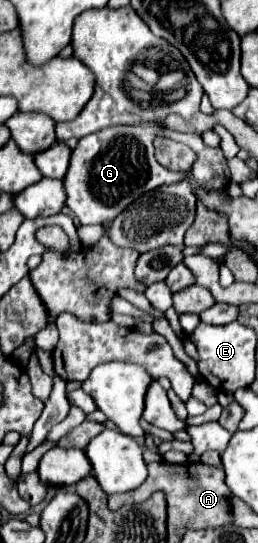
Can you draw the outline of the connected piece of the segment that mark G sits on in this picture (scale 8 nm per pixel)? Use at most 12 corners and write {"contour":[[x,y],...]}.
{"contour":[[160,123],[114,125],[72,151],[66,205],[82,225],[186,173],[164,169],[154,137],[198,155],[196,181],[230,177],[220,149]]}

